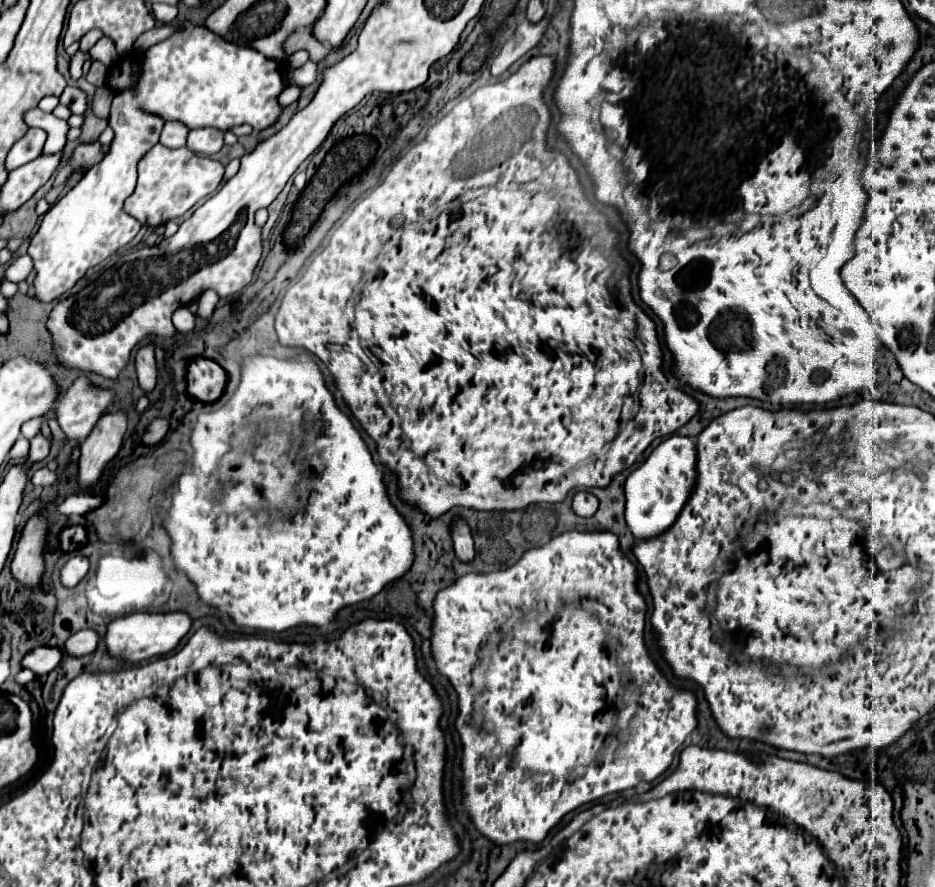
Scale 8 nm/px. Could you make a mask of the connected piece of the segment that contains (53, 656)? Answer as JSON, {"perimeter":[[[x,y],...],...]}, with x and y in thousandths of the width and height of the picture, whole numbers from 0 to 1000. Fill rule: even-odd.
{"perimeter":[[[39,729],[34,734],[30,734],[24,743],[24,752],[32,754],[39,763],[47,763],[51,761],[56,754],[62,752],[66,743],[66,734],[58,732],[58,729]]]}

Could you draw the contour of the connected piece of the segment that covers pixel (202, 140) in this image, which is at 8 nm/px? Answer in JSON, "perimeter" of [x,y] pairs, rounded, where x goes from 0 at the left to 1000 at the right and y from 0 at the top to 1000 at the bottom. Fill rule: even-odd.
{"perimeter":[[[227,143],[205,145],[201,150],[199,166],[203,166],[203,170],[207,170],[207,172],[227,175],[227,172],[233,172],[237,168],[237,163],[240,163],[237,154],[240,154],[240,150],[233,145],[227,145]]]}

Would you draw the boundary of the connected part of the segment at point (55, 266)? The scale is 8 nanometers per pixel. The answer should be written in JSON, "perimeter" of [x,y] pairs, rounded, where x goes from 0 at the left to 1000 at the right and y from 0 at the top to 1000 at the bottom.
{"perimeter":[[[133,103],[122,107],[116,139],[124,150],[118,170],[47,242],[41,263],[32,272],[30,287],[34,290],[39,308],[34,324],[36,335],[45,342],[58,339],[75,328],[96,301],[109,297],[122,283],[139,274],[150,260],[150,251],[133,240],[130,231],[145,213],[145,184],[169,161],[175,136],[145,123],[143,105]]]}

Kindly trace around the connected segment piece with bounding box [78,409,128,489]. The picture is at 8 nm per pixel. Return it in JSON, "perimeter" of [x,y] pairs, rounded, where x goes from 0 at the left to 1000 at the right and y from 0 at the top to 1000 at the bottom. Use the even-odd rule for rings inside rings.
{"perimeter":[[[122,461],[116,463],[107,470],[105,479],[101,479],[96,493],[86,502],[86,533],[83,533],[83,545],[86,549],[96,549],[101,547],[113,522],[126,511],[130,493],[135,488],[135,463],[133,461]]]}

